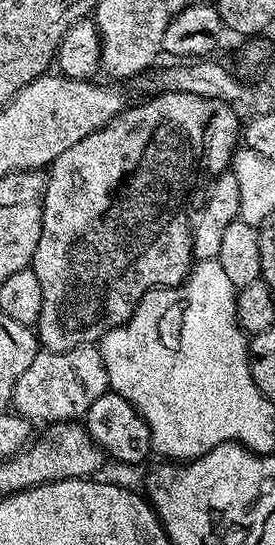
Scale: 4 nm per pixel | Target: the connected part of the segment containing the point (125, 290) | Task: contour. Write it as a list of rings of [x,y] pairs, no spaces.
[[[162,92],[150,95],[150,97],[150,100],[145,100],[142,104],[135,105],[134,108],[133,105],[126,107],[125,111],[118,114],[117,118],[107,126],[97,128],[91,134],[87,134],[87,138],[83,138],[83,142],[75,142],[75,146],[71,146],[71,150],[63,150],[63,154],[59,154],[59,158],[55,158],[52,164],[48,165],[39,246],[35,246],[31,265],[35,278],[39,278],[39,286],[43,294],[39,318],[35,325],[35,335],[42,349],[62,352],[84,344],[96,345],[101,337],[109,333],[112,328],[122,327],[129,321],[135,306],[151,289],[173,288],[177,284],[182,284],[189,275],[189,269],[195,263],[191,216],[189,220],[188,214],[185,213],[185,199],[188,198],[189,187],[192,186],[197,171],[204,166],[205,160],[207,163],[213,164],[216,162],[217,156],[226,155],[225,157],[228,157],[231,149],[238,143],[239,117],[230,104],[225,104],[222,100],[205,98],[199,94]]]

